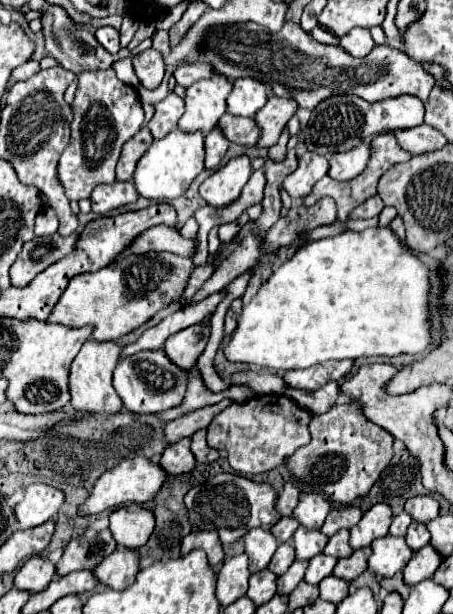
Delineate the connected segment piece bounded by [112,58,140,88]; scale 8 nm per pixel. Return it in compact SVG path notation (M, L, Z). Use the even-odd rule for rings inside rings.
M130 58L118 60L112 68L116 70L116 76L118 76L118 80L120 80L120 82L124 82L124 84L128 84L128 86L134 86L134 88L138 88L138 86L140 86L140 82L138 82L138 78L136 78L136 74L134 74L132 60L130 60Z

